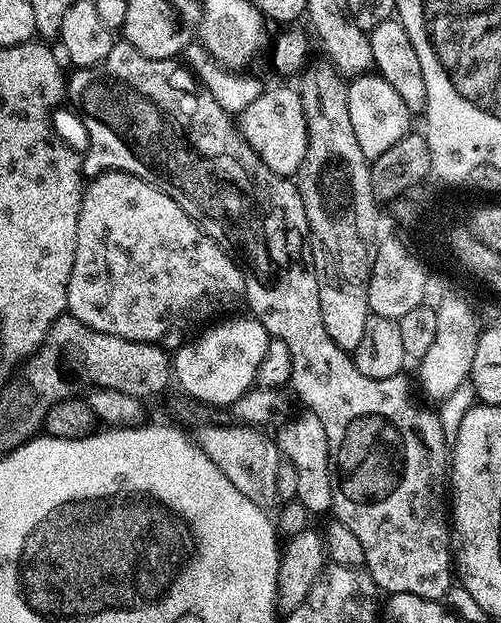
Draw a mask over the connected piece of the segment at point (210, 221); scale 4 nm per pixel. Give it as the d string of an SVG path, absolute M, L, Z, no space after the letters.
M119 39L116 40L115 46L109 51L109 55L105 55L105 59L101 59L101 63L96 65L84 65L82 67L76 68L74 70L75 74L68 76L65 81L65 97L69 102L71 100L71 105L75 109L79 109L79 117L83 120L83 129L87 132L87 153L83 157L83 171L88 178L94 179L102 173L128 173L128 175L141 179L145 183L149 183L153 187L157 187L165 195L169 195L169 199L173 199L173 203L177 203L177 207L181 207L181 211L185 211L185 215L189 215L189 219L193 219L198 225L199 230L202 231L209 239L213 239L217 242L220 247L228 253L236 263L241 262L241 268L243 270L243 292L245 294L245 305L248 305L250 316L254 317L255 320L260 321L265 327L268 338L276 337L281 339L281 343L286 343L289 346L289 355L293 355L293 375L291 376L290 388L295 389L295 393L304 401L306 412L317 415L317 419L321 419L321 427L325 427L325 439L329 439L329 463L331 464L331 486L333 487L333 499L331 500L331 509L333 514L335 513L335 521L340 525L348 528L349 531L353 531L357 535L357 540L361 543L362 550L364 552L364 566L365 572L368 577L371 578L375 583L376 590L382 591L384 589L384 594L390 595L392 593L404 593L405 595L421 595L425 599L430 601L439 601L440 599L446 598L447 592L450 591L453 586L453 529L449 524L449 497L445 492L445 482L449 477L449 443L444 439L443 432L441 431L441 423L439 422L438 416L434 412L431 413L421 413L419 411L413 411L410 409L406 399L407 399L407 381L406 376L400 375L397 377L390 377L389 379L369 379L365 375L361 375L361 371L357 371L352 358L344 352L343 349L337 347L333 343L333 339L329 339L329 331L325 331L325 319L321 319L321 299L319 298L319 275L317 272L316 262L313 260L313 249L309 244L309 230L307 228L307 216L305 215L305 203L301 203L301 195L299 194L299 186L296 184L291 177L282 177L279 173L273 172L268 165L261 160L259 156L253 151L253 147L249 147L249 143L244 139L243 134L239 132L239 126L237 124L236 118L226 113L225 110L221 109L221 105L213 99L213 95L207 89L196 80L194 73L190 69L184 67L178 60L168 59L166 61L154 61L149 59L145 55L141 55L141 51L137 51L137 47L133 47L127 41Z

